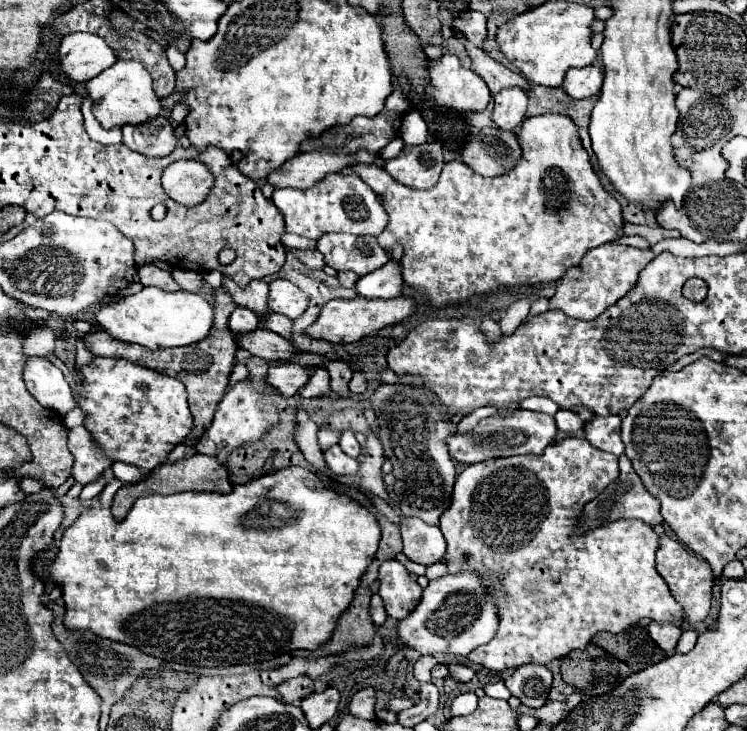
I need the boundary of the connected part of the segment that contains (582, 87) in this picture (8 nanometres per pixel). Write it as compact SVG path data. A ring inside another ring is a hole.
M581 67L581 69L569 69L563 81L563 91L573 99L587 99L601 91L603 73L595 67Z

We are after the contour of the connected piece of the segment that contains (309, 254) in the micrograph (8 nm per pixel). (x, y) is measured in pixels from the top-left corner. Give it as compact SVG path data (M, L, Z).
M293 249L293 253L295 253L295 257L297 257L301 263L305 263L305 265L311 267L311 269L323 269L323 267L325 267L323 255L321 255L317 249L315 249L315 251L311 251L311 249L307 249L307 251Z

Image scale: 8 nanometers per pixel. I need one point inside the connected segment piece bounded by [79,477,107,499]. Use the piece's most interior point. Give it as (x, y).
(89, 491)

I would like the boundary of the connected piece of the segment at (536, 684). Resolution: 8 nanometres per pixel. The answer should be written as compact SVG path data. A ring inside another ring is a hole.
M525 663L505 677L505 685L527 707L541 707L551 689L551 671L543 663Z

